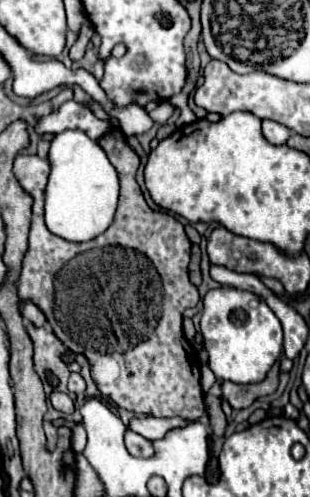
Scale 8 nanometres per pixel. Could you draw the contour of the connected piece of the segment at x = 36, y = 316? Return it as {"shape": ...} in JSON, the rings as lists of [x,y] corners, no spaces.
{"shape":[[[27,302],[27,304],[23,304],[21,306],[21,314],[33,324],[33,326],[37,326],[37,328],[41,328],[41,326],[45,326],[45,316],[43,316],[43,312],[35,306],[35,304],[31,304],[31,302]]]}

